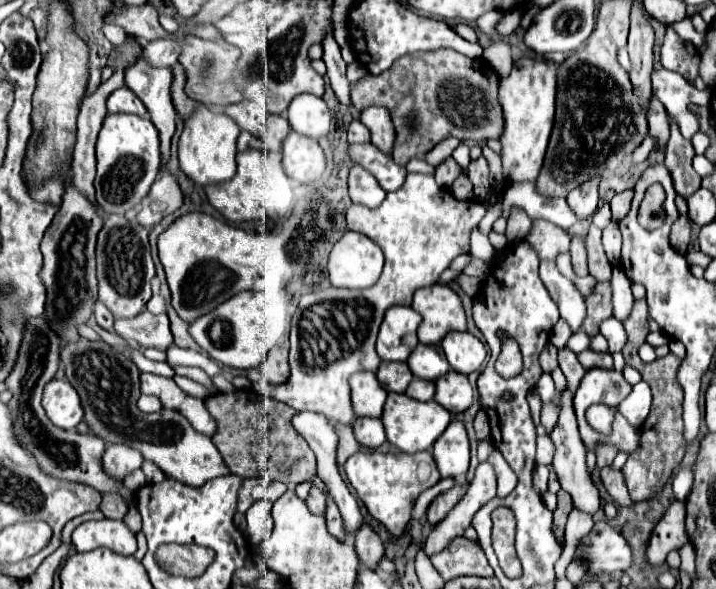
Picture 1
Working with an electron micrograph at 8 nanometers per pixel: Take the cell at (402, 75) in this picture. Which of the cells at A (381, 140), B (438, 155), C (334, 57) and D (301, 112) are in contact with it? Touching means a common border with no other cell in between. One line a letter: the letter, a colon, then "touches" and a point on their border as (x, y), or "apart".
A: touches (390, 119)
B: touches (442, 140)
C: touches (350, 94)
D: apart

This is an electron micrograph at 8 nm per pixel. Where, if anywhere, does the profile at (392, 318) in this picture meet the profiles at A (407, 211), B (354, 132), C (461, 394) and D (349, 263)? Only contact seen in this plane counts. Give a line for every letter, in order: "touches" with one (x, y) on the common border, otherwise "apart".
A: touches (379, 327)
B: apart
C: apart
D: apart

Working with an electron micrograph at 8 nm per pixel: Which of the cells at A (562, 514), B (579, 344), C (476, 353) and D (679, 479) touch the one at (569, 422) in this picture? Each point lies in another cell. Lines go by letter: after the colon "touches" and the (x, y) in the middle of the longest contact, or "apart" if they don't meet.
A: touches (570, 495)
B: apart
C: apart
D: apart

